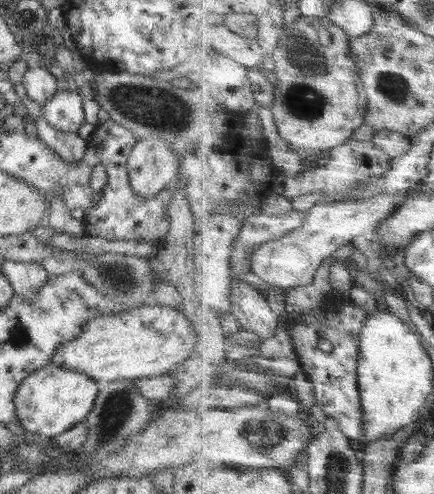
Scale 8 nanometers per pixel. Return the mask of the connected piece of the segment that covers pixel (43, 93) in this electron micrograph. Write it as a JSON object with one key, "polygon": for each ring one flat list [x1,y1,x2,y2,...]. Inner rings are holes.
{"polygon":[[33,64,23,73,22,84,27,90,28,98,40,105,44,105,59,91,59,83,50,70]]}

